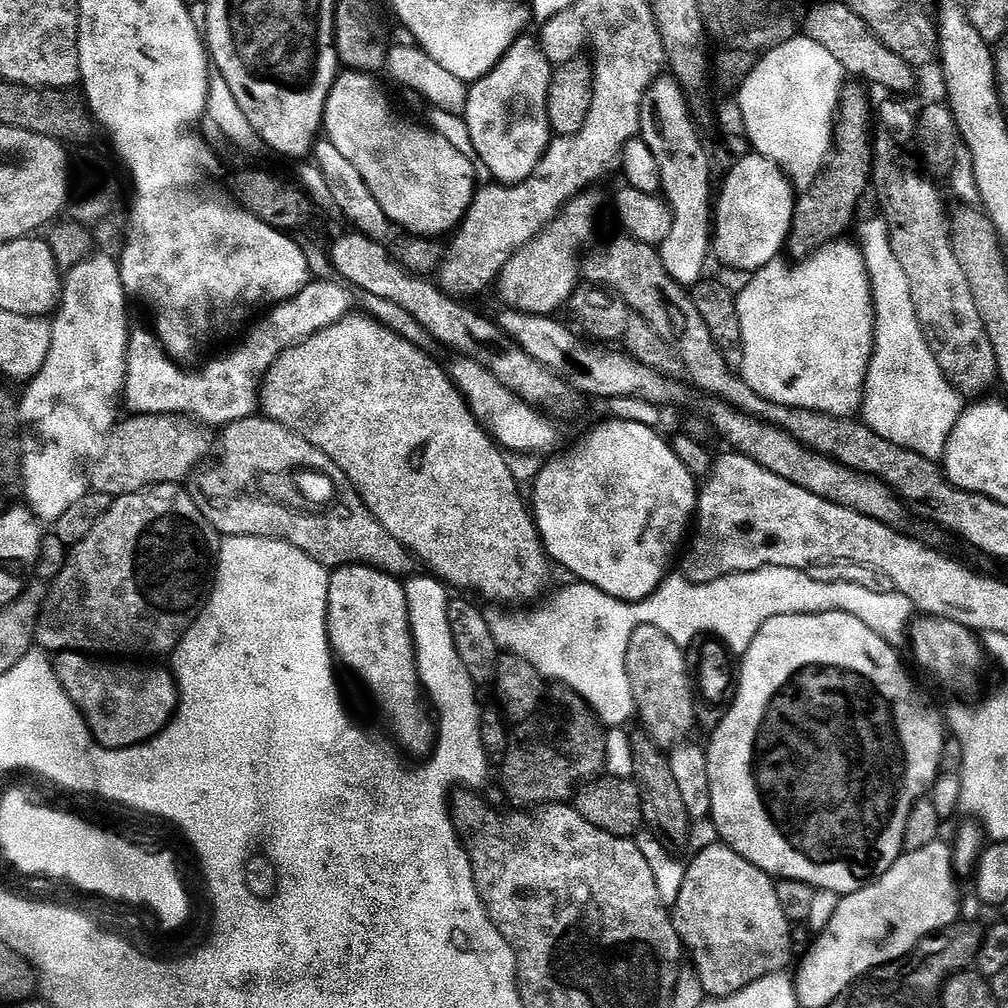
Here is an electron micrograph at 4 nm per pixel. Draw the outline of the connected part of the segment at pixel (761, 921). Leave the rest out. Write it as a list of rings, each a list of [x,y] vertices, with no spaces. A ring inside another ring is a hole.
[[[715,843],[706,845],[692,861],[687,861],[682,890],[678,890],[678,898],[670,911],[674,930],[690,960],[692,956],[691,963],[702,982],[705,997],[723,998],[746,990],[746,986],[762,978],[783,973],[794,952],[791,942],[794,924],[786,918],[778,902],[777,881],[754,862],[738,854],[729,844]]]

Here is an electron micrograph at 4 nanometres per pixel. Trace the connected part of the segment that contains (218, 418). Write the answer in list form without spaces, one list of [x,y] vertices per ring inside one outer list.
[[[335,279],[332,280],[320,280],[317,284],[316,281],[310,282],[294,298],[283,300],[281,304],[275,305],[271,311],[261,315],[243,333],[243,336],[245,335],[244,341],[237,348],[232,348],[229,352],[214,357],[209,364],[202,365],[197,372],[187,372],[186,369],[179,368],[176,365],[179,363],[170,358],[155,331],[149,330],[147,332],[144,328],[133,327],[128,338],[128,356],[125,359],[126,372],[122,393],[123,403],[126,408],[129,408],[127,411],[132,414],[150,416],[186,416],[204,426],[209,426],[208,424],[227,426],[239,420],[245,420],[248,416],[257,415],[262,404],[260,400],[262,381],[278,357],[288,348],[293,348],[294,345],[300,344],[303,340],[309,340],[314,334],[318,334],[324,328],[328,328],[353,311],[351,296],[353,293],[343,283],[337,282]]]

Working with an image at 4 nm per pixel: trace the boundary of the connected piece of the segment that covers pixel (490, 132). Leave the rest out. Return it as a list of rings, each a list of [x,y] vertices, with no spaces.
[[[525,34],[512,43],[494,70],[469,87],[463,118],[470,130],[470,142],[478,150],[478,161],[488,167],[493,181],[521,184],[536,175],[538,162],[554,136],[546,110],[553,67],[539,39]]]

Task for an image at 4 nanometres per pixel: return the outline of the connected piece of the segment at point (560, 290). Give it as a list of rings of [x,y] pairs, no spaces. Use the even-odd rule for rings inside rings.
[[[589,190],[575,196],[565,206],[564,211],[544,229],[539,232],[534,240],[520,252],[506,262],[504,271],[500,273],[498,289],[504,295],[504,304],[509,308],[519,308],[522,312],[536,312],[540,316],[551,316],[558,312],[558,308],[571,301],[572,293],[577,291],[582,280],[582,251],[580,244],[584,244],[592,236],[592,223],[596,220],[596,196],[595,191]]]

